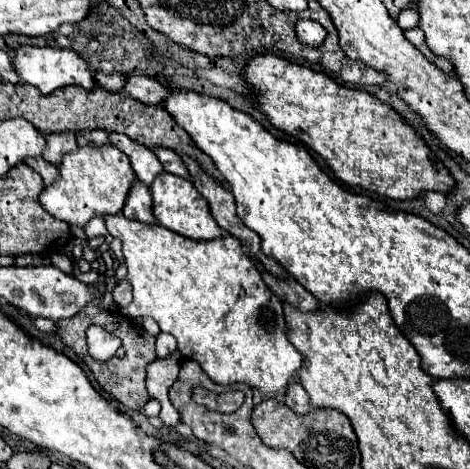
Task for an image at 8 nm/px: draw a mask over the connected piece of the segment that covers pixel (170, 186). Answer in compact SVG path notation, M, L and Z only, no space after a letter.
M168 172L160 174L152 184L152 202L154 202L154 216L158 224L162 224L164 228L180 236L186 236L192 240L214 240L222 236L220 226L210 216L208 202L202 198L202 194L198 194L194 184L186 178L180 178Z

